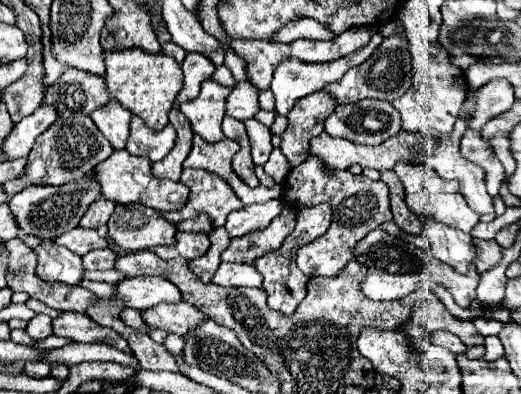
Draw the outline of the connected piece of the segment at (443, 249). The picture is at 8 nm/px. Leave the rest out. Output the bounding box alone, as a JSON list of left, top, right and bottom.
[424,217,476,273]

